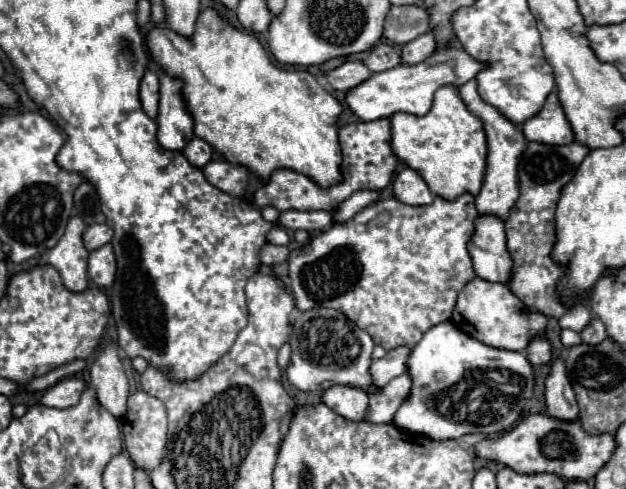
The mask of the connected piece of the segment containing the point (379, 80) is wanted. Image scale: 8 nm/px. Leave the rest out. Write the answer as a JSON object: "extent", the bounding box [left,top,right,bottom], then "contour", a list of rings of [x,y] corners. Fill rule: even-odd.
{"extent":[344,49,484,121],"contour":[[[446,49],[432,53],[426,61],[418,65],[396,65],[394,69],[372,73],[366,81],[346,91],[344,103],[348,109],[362,121],[374,121],[382,117],[390,117],[398,111],[424,115],[432,107],[432,95],[442,85],[462,85],[476,77],[476,73],[484,69],[484,63],[472,59],[464,49]]]}

